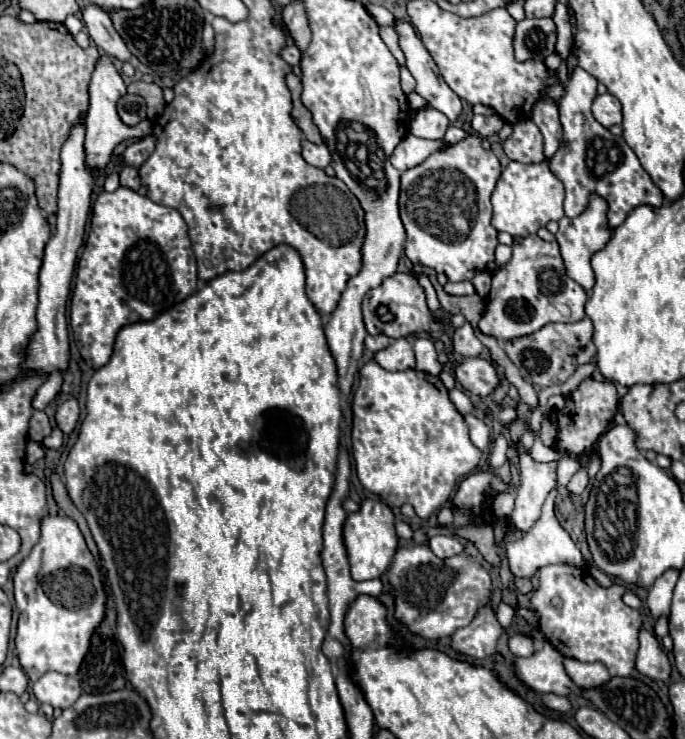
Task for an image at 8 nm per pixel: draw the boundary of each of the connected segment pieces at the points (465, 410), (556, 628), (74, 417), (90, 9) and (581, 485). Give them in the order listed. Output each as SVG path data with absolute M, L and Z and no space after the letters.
M453 388L453 390L449 390L449 398L451 398L451 402L455 404L455 408L457 408L463 416L467 416L467 414L473 412L473 404L471 404L469 396L467 396L461 388Z
M553 564L541 568L539 588L531 592L529 608L539 618L539 630L563 656L579 662L601 662L611 676L627 678L635 668L641 616L621 602L623 592L625 588L617 584L601 588L587 570Z
M69 398L57 408L57 424L65 434L69 434L75 428L77 420L79 420L79 404L75 398Z
M87 4L83 8L83 20L85 20L85 26L89 30L89 36L93 38L93 42L97 44L97 48L101 52L105 52L107 56L117 58L121 62L129 62L131 60L129 48L125 46L125 42L121 40L121 36L113 28L111 18L101 8Z
M581 466L581 468L573 474L573 478L571 478L571 482L567 484L567 488L569 488L569 492L573 492L573 494L581 494L581 492L585 490L587 482L589 482L587 466Z

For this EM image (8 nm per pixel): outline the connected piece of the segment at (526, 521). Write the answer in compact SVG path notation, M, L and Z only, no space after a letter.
M519 448L519 456L521 456L521 486L519 486L519 490L517 490L515 508L513 508L513 512L509 514L509 522L513 524L515 530L527 532L527 530L537 522L537 518L541 516L541 506L543 506L547 494L555 488L557 478L555 478L555 464L541 464L541 462L535 462L535 460L531 460L529 454L521 452L521 448Z

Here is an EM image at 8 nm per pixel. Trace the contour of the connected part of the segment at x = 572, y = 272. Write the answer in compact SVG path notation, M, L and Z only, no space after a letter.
M591 196L589 208L581 216L559 220L559 232L555 236L559 246L561 246L561 258L565 264L565 272L569 274L569 278L573 278L577 284L581 284L587 292L591 292L593 284L595 284L595 276L593 276L593 268L591 268L591 256L597 250L603 250L611 238L611 230L607 226L605 212L607 212L607 202L599 196Z

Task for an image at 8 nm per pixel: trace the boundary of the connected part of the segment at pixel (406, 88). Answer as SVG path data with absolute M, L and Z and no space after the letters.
M406 66L400 67L400 84L403 92L408 95L414 92L416 82Z

